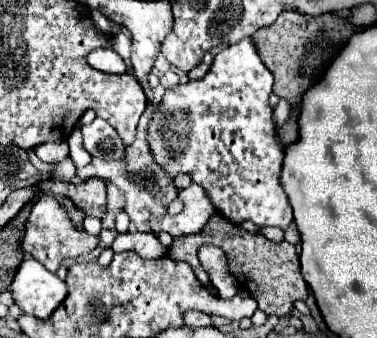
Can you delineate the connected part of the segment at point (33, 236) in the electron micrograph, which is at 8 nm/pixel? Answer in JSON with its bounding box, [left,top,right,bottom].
[22,193,98,273]

